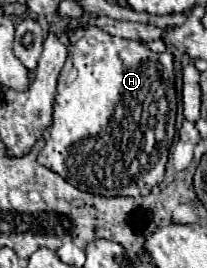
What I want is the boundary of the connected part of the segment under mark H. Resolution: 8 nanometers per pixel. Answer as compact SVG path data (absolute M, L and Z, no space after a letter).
M95 24L79 30L67 28L67 34L77 34L67 46L67 62L61 70L53 124L49 128L47 144L39 154L39 164L51 168L79 190L99 196L143 196L153 186L163 182L169 146L175 138L177 118L177 92L173 54L155 54L147 46L115 38Z

